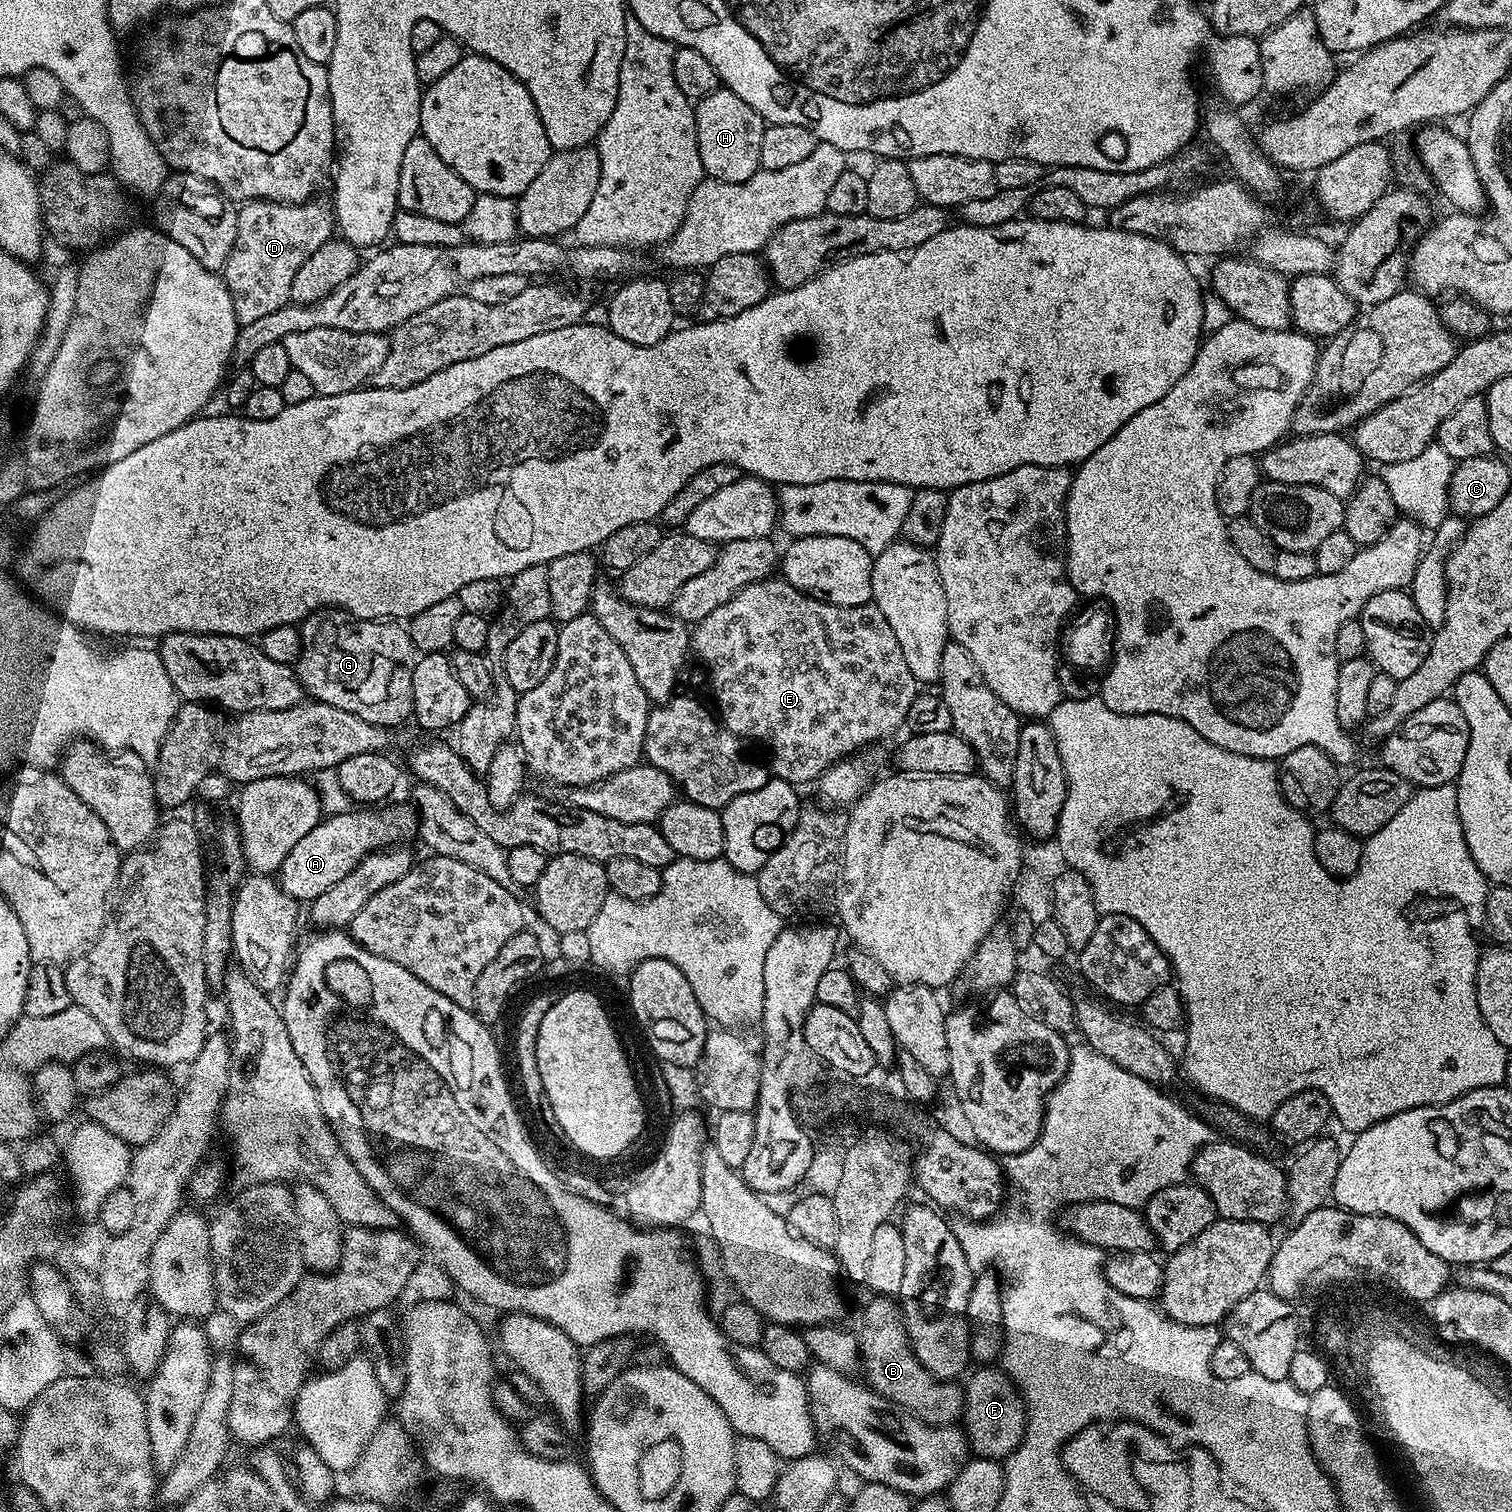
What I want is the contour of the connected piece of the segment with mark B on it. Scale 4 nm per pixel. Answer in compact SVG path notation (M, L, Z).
M873 1295L868 1299L872 1300L865 1302L860 1312L860 1328L856 1332L860 1359L866 1372L868 1368L868 1387L922 1422L955 1425L964 1415L964 1388L951 1380L935 1380L930 1370L918 1362L908 1340L904 1316L893 1297Z

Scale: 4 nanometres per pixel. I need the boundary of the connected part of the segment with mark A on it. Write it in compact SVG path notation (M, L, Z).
M391 804L379 810L337 812L321 819L320 824L314 826L306 838L300 839L280 864L280 889L298 902L311 902L318 898L318 894L326 894L326 890L330 890L330 886L336 885L341 878L346 878L346 874L350 874L362 858L415 837L418 832L417 813L404 804Z

